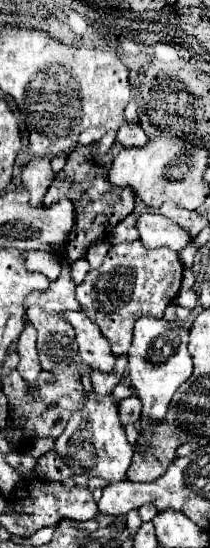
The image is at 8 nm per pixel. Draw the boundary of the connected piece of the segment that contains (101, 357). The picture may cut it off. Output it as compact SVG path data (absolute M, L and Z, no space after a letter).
M64 311L60 315L76 331L76 341L78 341L78 351L80 351L82 361L86 365L90 365L92 369L98 369L102 373L112 375L116 371L116 359L110 351L108 339L102 335L98 325L94 325L90 319L86 319L86 315L82 311L80 313Z

